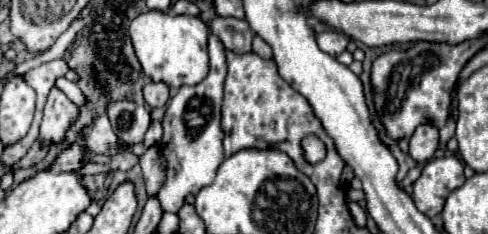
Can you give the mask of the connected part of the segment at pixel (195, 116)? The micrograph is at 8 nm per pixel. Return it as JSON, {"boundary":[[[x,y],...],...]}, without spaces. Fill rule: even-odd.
{"boundary":[[[213,34],[208,37],[210,54],[210,74],[196,86],[182,86],[166,106],[166,116],[162,120],[164,136],[160,150],[166,158],[166,182],[158,192],[158,200],[164,212],[178,212],[184,204],[186,194],[198,194],[204,186],[210,186],[216,178],[220,164],[224,162],[220,128],[220,106],[222,106],[222,86],[226,78],[226,48],[222,40]]]}

